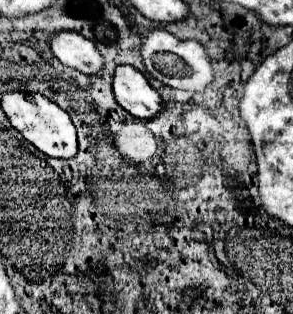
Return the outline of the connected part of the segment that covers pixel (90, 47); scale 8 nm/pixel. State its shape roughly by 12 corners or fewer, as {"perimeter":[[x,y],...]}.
{"perimeter":[[77,32],[55,34],[51,50],[65,66],[99,74],[95,44]]}

